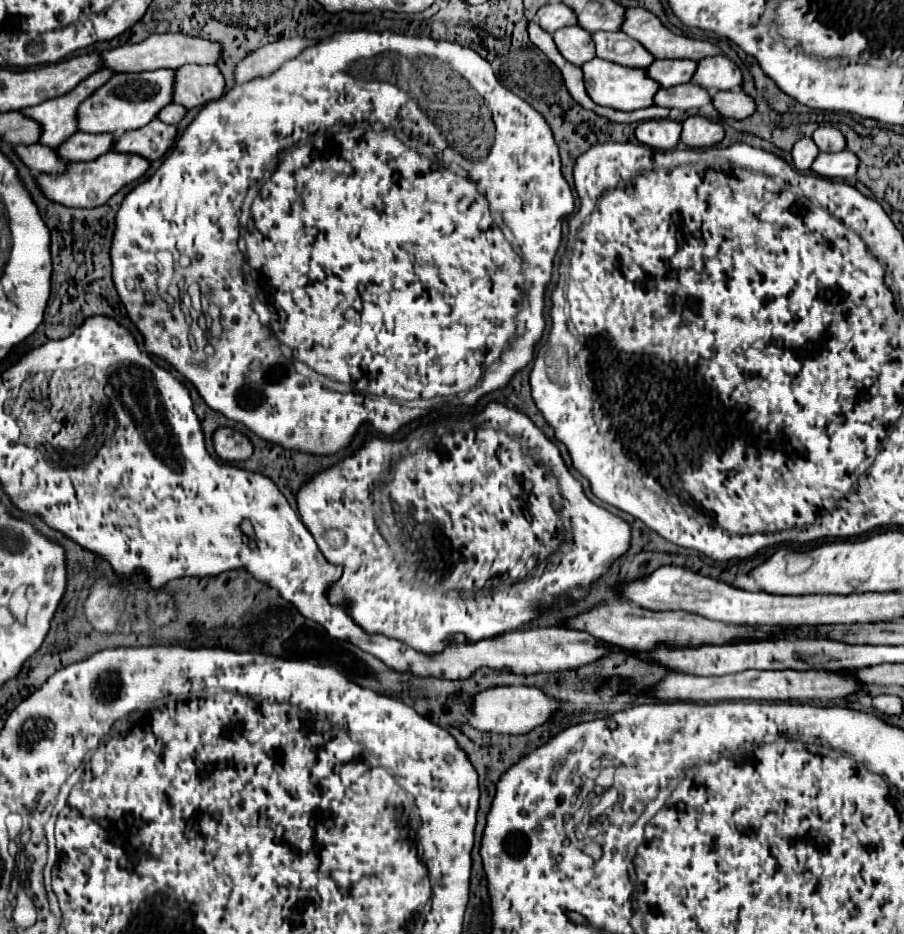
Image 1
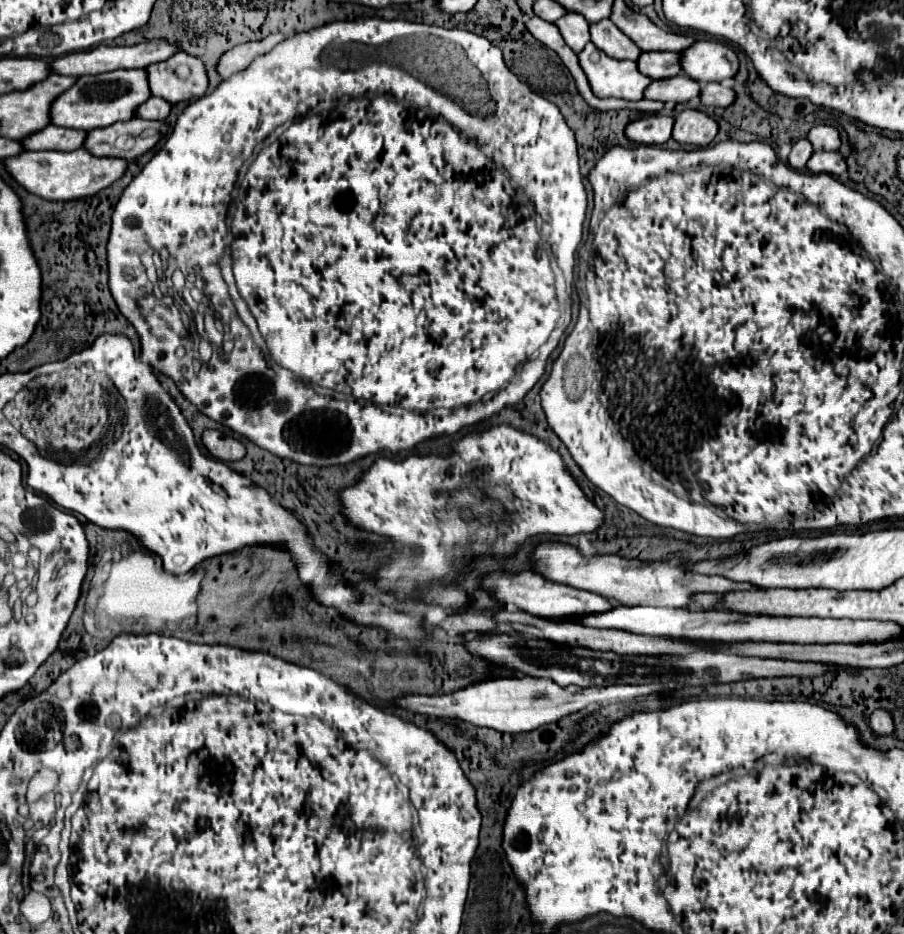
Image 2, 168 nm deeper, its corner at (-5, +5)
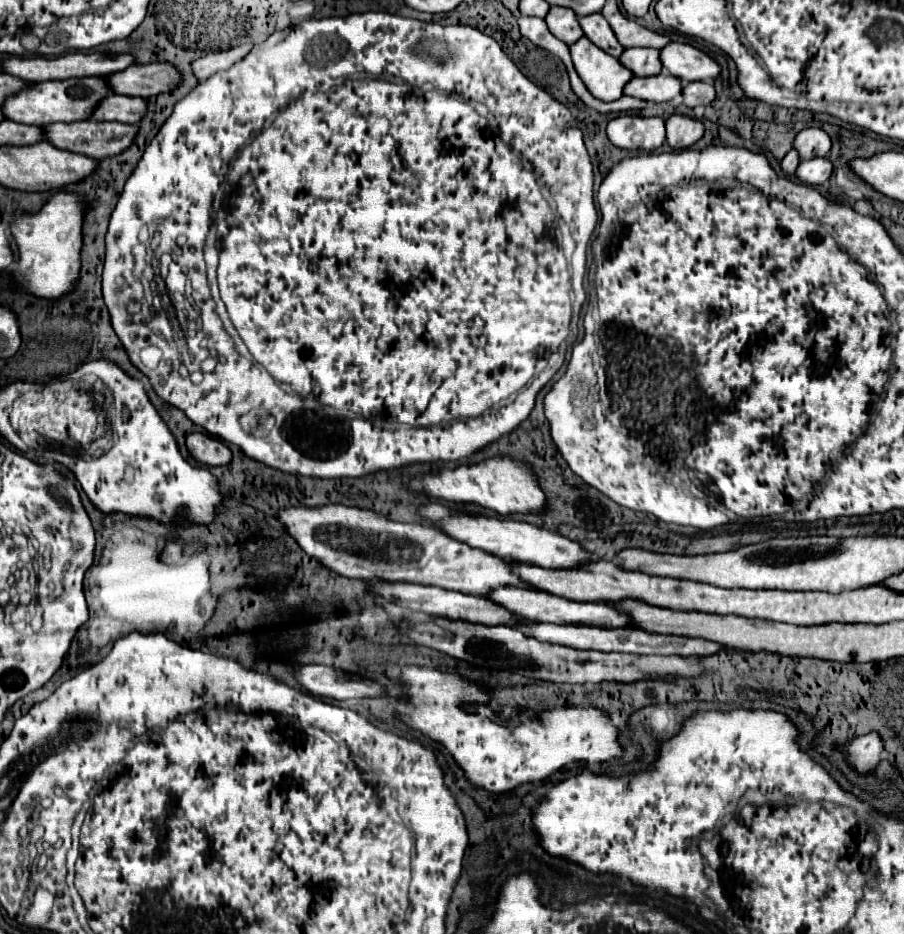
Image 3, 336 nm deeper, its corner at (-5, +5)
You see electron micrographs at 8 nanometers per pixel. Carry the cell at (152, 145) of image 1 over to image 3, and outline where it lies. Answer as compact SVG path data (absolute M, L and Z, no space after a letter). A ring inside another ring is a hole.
M79 120L75 124L51 124L51 126L43 126L47 130L47 142L53 144L55 148L61 150L69 150L69 152L79 152L85 154L93 160L101 160L107 156L115 156L121 154L125 148L131 146L137 128L131 124L121 124L121 122L97 122L97 120Z

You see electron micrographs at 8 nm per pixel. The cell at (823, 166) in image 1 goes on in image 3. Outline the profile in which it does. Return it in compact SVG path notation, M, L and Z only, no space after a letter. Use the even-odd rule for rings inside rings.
M819 158L819 160L805 160L797 166L795 176L803 182L803 184L811 184L811 186L821 186L831 178L833 166L827 158Z

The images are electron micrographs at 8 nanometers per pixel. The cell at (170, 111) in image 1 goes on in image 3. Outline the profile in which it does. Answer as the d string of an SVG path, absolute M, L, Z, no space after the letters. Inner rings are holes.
M111 94L99 102L97 112L93 112L93 118L101 120L101 122L107 120L107 122L137 124L143 118L145 108L147 108L147 104L143 102L143 98L129 98L129 96Z

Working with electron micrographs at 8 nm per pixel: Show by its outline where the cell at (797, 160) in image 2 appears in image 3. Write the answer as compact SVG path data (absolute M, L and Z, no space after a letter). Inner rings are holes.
M791 150L791 152L787 152L787 156L781 160L781 170L785 172L785 174L793 174L795 170L797 170L797 166L799 166L799 154L795 152L795 150Z

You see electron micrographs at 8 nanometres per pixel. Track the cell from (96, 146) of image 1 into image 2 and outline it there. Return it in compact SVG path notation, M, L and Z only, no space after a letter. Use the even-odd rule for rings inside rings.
M49 126L43 132L37 132L23 140L23 146L27 150L57 150L57 152L71 152L79 150L83 146L83 136L87 132L61 128L61 126Z

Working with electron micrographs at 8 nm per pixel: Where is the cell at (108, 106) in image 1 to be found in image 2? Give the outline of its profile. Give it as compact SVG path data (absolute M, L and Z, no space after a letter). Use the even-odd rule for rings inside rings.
M115 70L99 76L81 76L77 84L59 96L51 106L51 122L55 126L87 132L91 128L107 128L107 124L135 118L139 106L149 98L151 88L147 84L147 70Z

